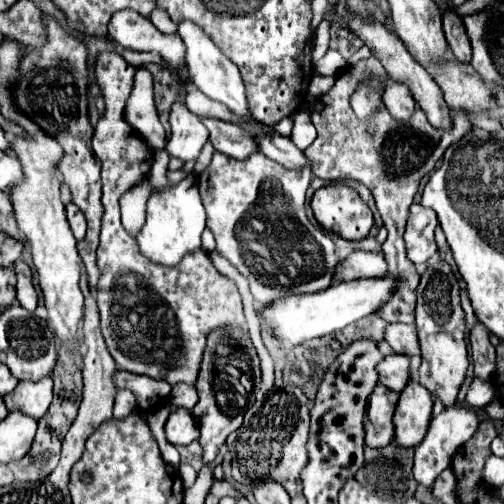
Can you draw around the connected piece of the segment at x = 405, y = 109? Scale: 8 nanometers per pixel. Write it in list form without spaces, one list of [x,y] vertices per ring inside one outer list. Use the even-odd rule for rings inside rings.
[[[392,82],[390,86],[386,86],[384,104],[394,118],[408,118],[414,112],[414,106],[416,106],[410,90],[400,82]]]

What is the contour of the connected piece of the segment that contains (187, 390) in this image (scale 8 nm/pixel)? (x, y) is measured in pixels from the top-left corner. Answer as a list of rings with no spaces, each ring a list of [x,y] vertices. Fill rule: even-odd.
[[[176,384],[170,392],[170,406],[172,408],[178,408],[178,406],[184,406],[188,410],[194,408],[194,404],[198,402],[198,396],[196,396],[196,390],[188,384]]]

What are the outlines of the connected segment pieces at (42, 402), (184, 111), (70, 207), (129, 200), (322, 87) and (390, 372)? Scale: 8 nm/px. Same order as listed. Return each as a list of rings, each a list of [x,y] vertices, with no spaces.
[[[46,376],[38,382],[30,382],[30,380],[20,380],[18,386],[14,388],[14,392],[4,396],[6,408],[12,410],[20,410],[32,418],[40,418],[46,414],[50,402],[52,402],[52,378]]]
[[[174,104],[170,112],[170,138],[166,152],[182,162],[198,160],[202,146],[208,142],[208,130],[200,116],[192,114],[186,104]]]
[[[66,204],[66,216],[68,216],[68,224],[74,232],[74,238],[80,242],[86,234],[86,220],[84,214],[80,212],[80,208],[76,204]]]
[[[144,180],[142,184],[130,188],[130,192],[122,194],[120,210],[122,210],[122,226],[134,236],[144,224],[144,208],[150,198],[150,184]]]
[[[314,76],[310,80],[310,88],[308,88],[308,96],[310,98],[318,98],[322,94],[326,94],[332,86],[334,86],[336,78],[334,76]]]
[[[390,354],[386,356],[378,366],[378,378],[380,382],[388,388],[388,390],[394,390],[394,392],[400,392],[404,388],[404,384],[408,382],[408,364],[410,364],[410,358],[404,356],[404,354]]]

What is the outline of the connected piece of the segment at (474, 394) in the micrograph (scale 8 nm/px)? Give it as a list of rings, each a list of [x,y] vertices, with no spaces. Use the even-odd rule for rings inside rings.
[[[476,380],[472,382],[472,386],[468,388],[468,394],[466,394],[466,404],[474,410],[482,410],[486,404],[490,404],[492,400],[496,400],[496,390],[490,382],[484,382],[484,380]]]

